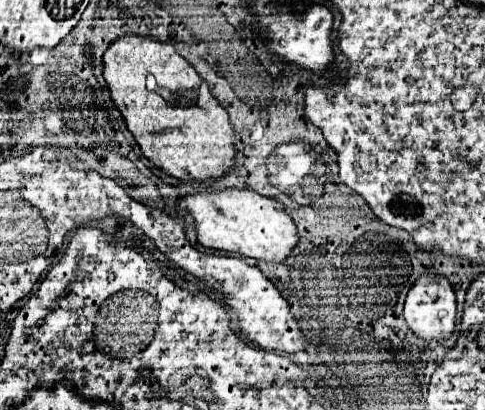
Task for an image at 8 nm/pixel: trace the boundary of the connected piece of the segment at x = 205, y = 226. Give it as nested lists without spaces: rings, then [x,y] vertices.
[[[229,187],[221,191],[201,191],[193,195],[183,195],[177,199],[177,209],[183,209],[193,217],[197,241],[209,249],[231,251],[243,257],[281,263],[299,241],[297,227],[293,219],[285,213],[283,205],[277,199],[255,193],[253,189]]]

